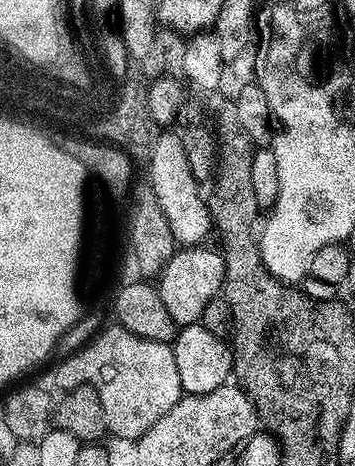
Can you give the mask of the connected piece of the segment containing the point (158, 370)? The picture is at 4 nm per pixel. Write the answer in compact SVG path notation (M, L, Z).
M118 324L100 329L86 346L60 362L55 370L56 388L66 392L78 386L93 387L101 396L107 428L115 438L140 438L184 397L171 346L145 340Z

